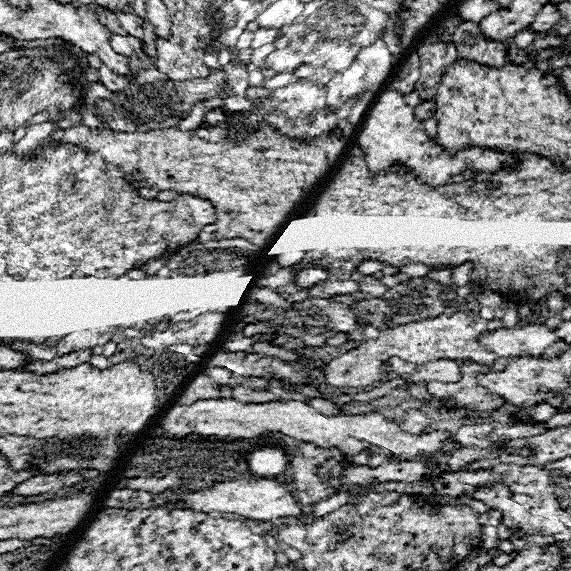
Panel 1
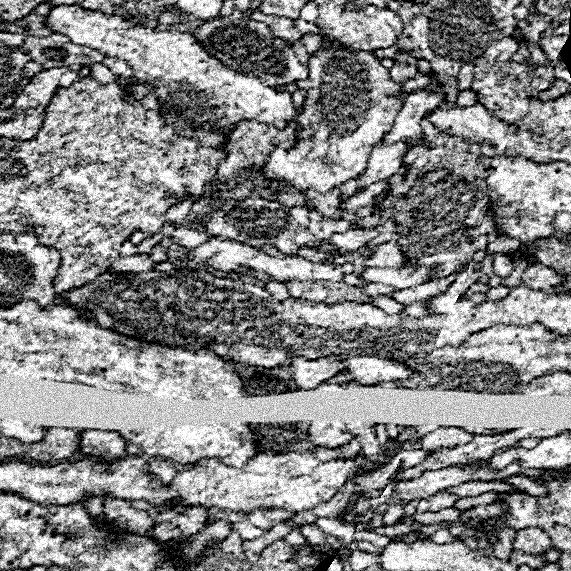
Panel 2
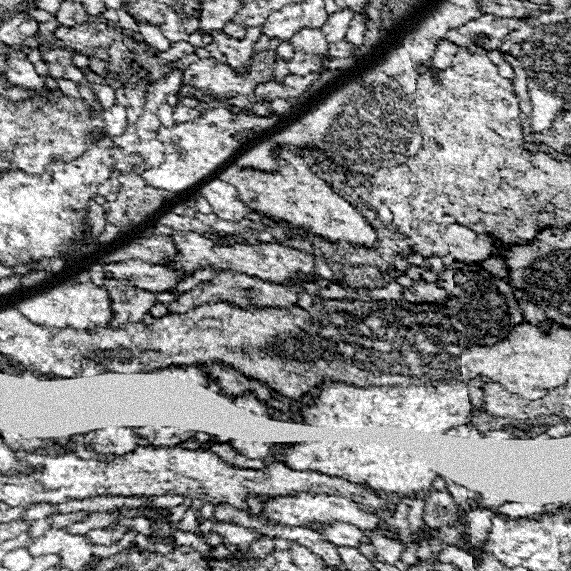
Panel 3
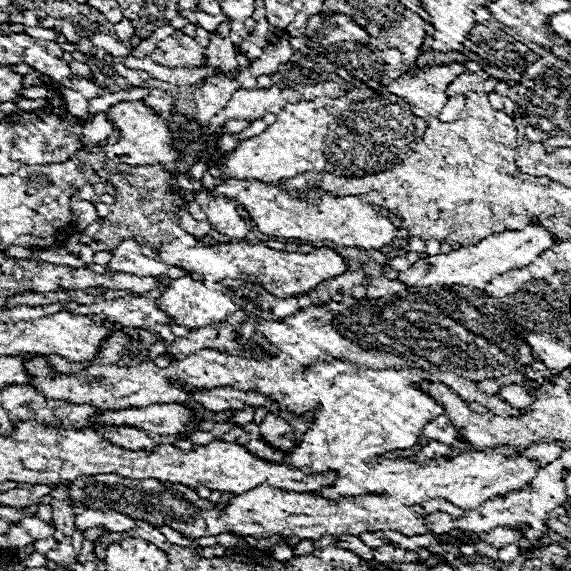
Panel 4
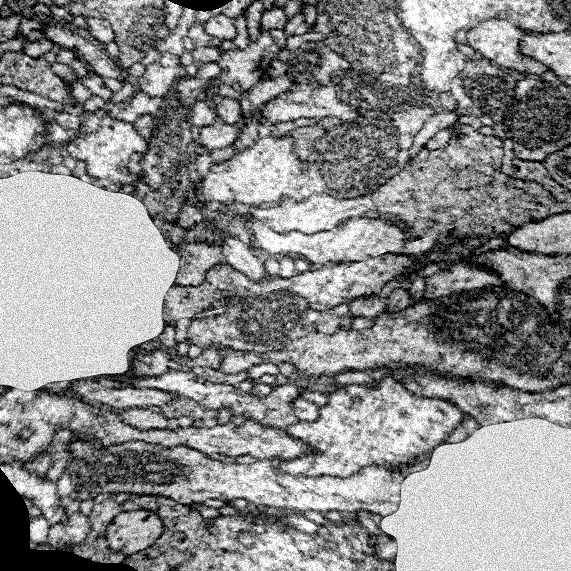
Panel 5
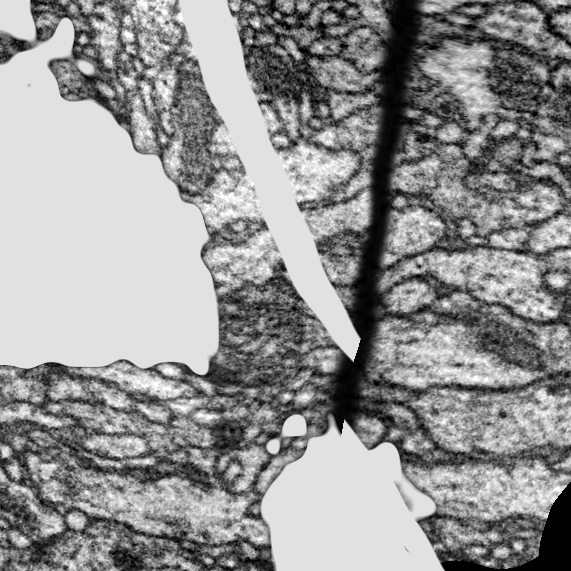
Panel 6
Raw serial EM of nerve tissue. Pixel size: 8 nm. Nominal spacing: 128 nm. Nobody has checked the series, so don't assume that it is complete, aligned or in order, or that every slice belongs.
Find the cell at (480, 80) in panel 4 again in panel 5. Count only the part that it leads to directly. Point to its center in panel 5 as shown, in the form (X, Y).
(442, 120)

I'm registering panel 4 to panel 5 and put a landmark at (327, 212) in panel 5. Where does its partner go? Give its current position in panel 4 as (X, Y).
(335, 191)

